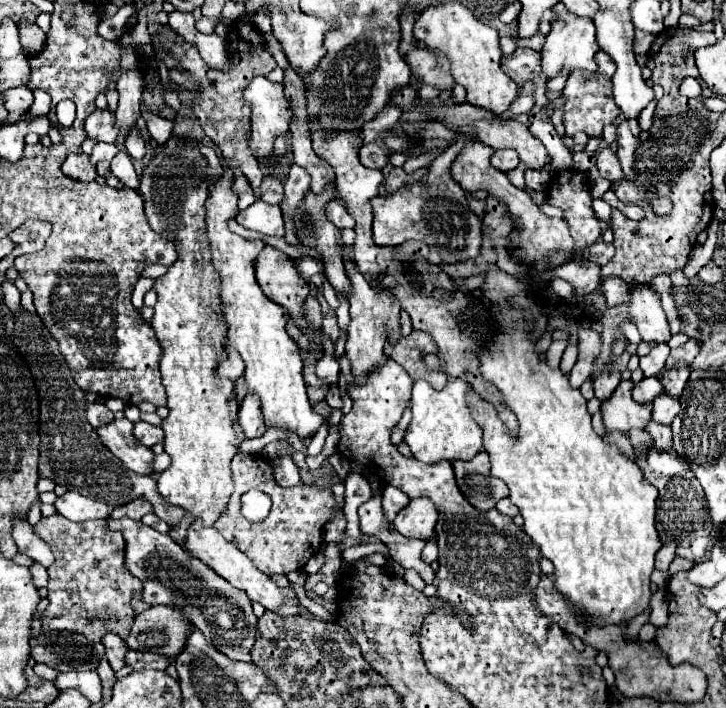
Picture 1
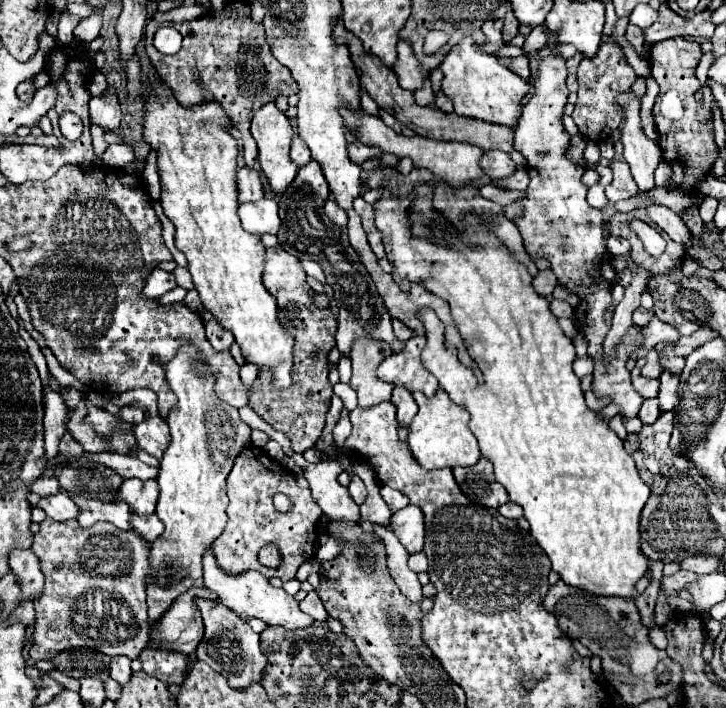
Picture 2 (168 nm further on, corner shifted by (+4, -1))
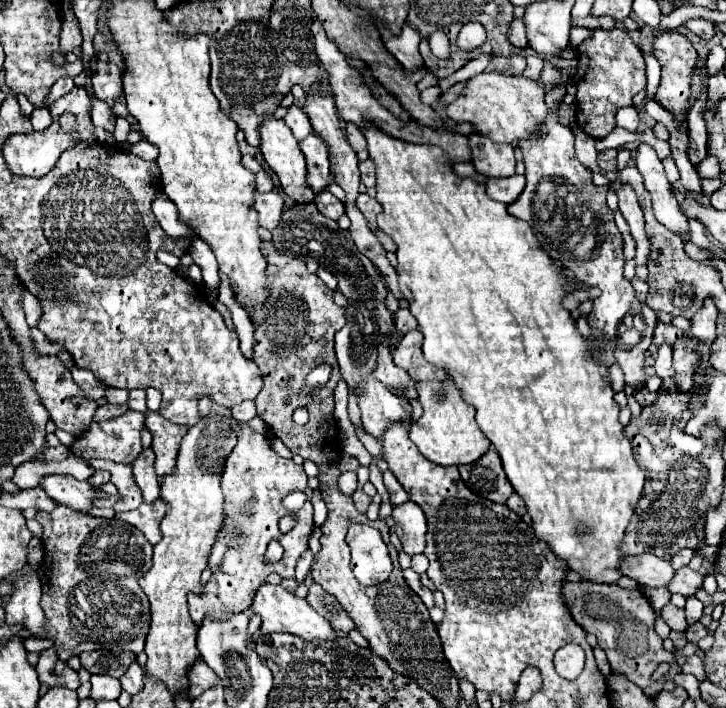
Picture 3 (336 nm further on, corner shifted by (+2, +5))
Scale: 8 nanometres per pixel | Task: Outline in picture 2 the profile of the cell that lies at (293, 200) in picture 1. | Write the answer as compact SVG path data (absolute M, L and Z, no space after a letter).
M295 138L293 144L291 144L291 160L293 160L299 168L311 162L309 150L307 150L307 146L303 146L303 140L301 140L301 138Z

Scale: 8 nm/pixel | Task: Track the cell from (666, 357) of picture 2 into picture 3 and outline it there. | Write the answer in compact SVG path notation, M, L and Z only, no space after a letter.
M659 322L657 328L655 328L653 344L655 344L655 346L661 346L661 344L673 346L679 336L681 336L681 330L679 330L679 328L675 328L673 324L663 324L663 322Z

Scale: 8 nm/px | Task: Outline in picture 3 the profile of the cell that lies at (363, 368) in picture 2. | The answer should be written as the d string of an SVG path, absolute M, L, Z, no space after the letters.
M369 374L367 380L361 384L359 408L361 408L361 420L363 420L365 432L369 432L377 440L383 438L383 432L391 424L411 422L409 420L411 418L409 400L393 396L389 388L373 380L373 374Z

